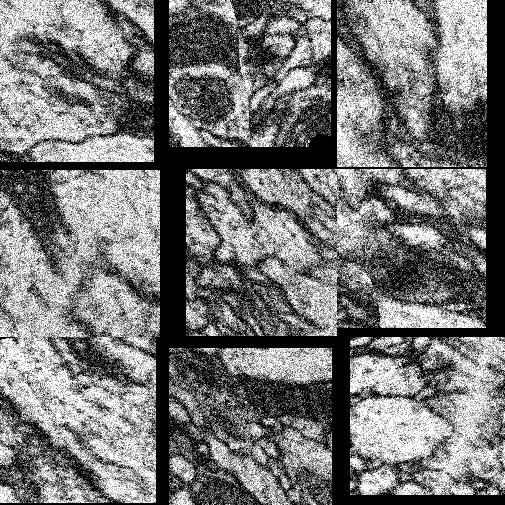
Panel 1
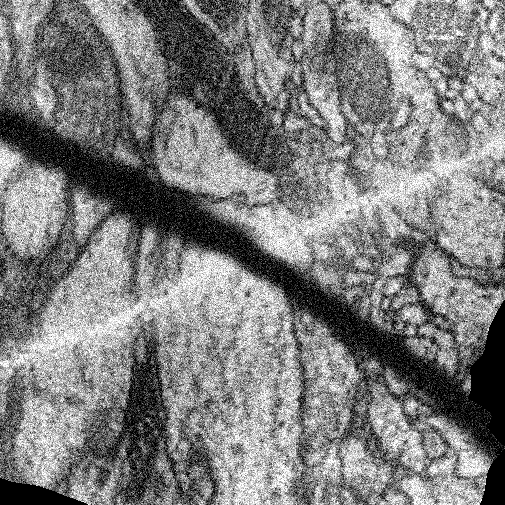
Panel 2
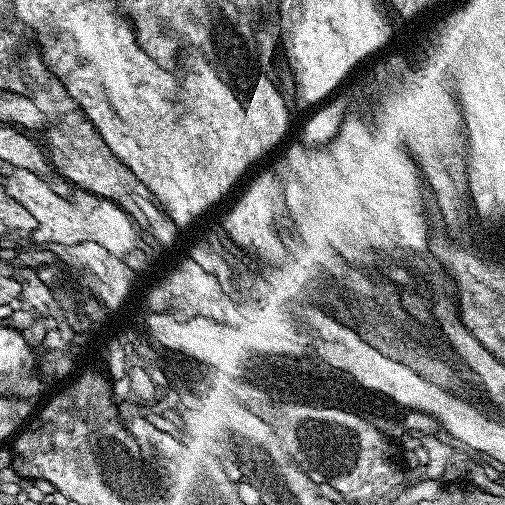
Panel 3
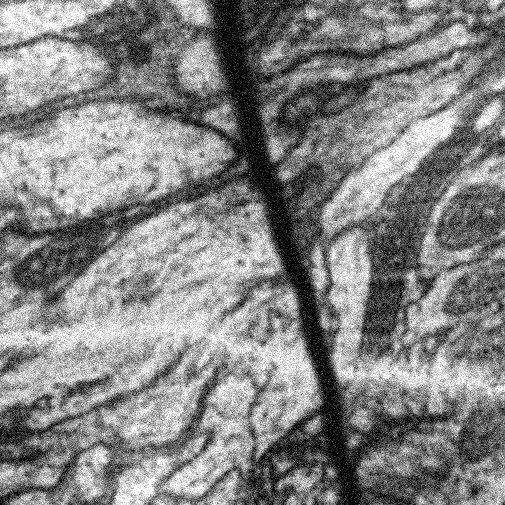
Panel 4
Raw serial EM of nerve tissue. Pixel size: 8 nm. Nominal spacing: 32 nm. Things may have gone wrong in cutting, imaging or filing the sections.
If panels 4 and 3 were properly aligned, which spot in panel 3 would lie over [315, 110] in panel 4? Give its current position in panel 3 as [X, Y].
[405, 294]

